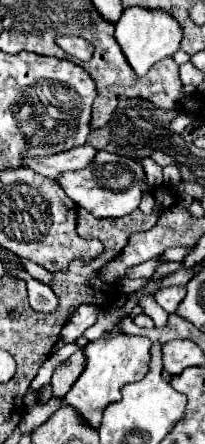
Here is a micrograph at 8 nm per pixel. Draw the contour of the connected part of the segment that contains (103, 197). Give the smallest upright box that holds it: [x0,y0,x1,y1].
[56,152,144,218]

